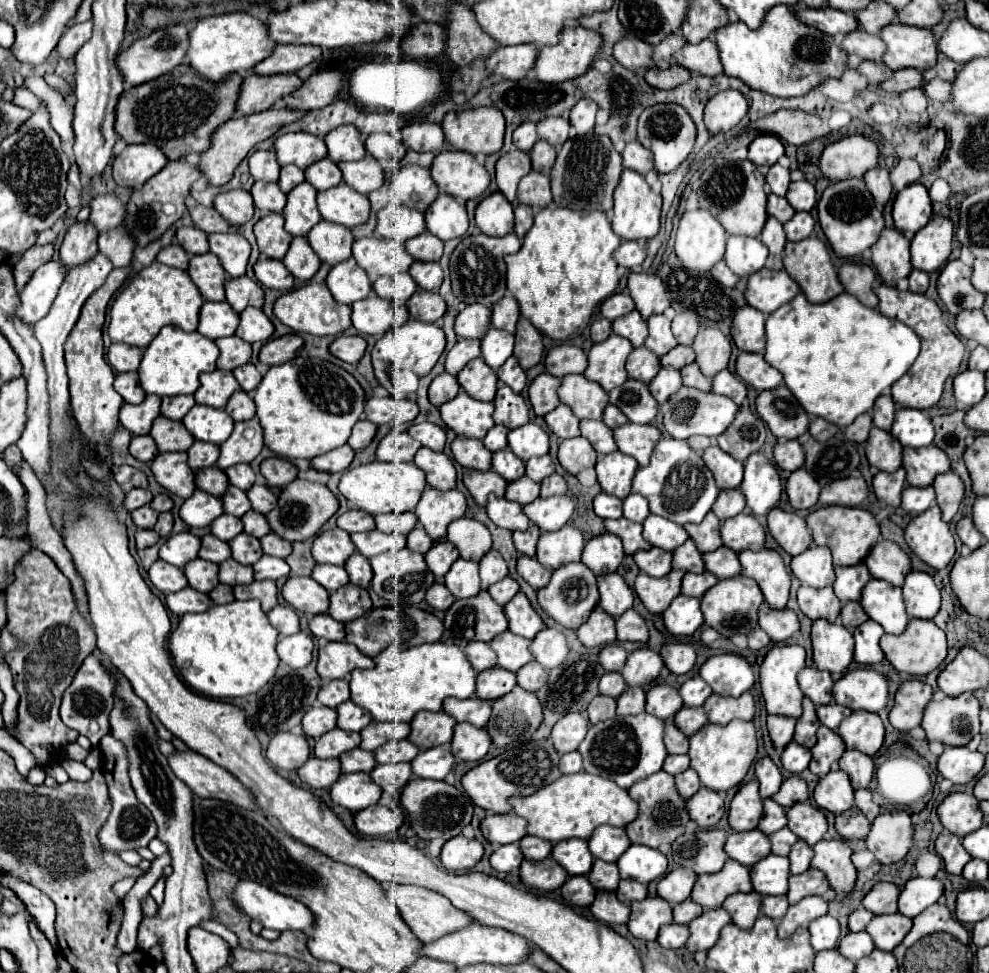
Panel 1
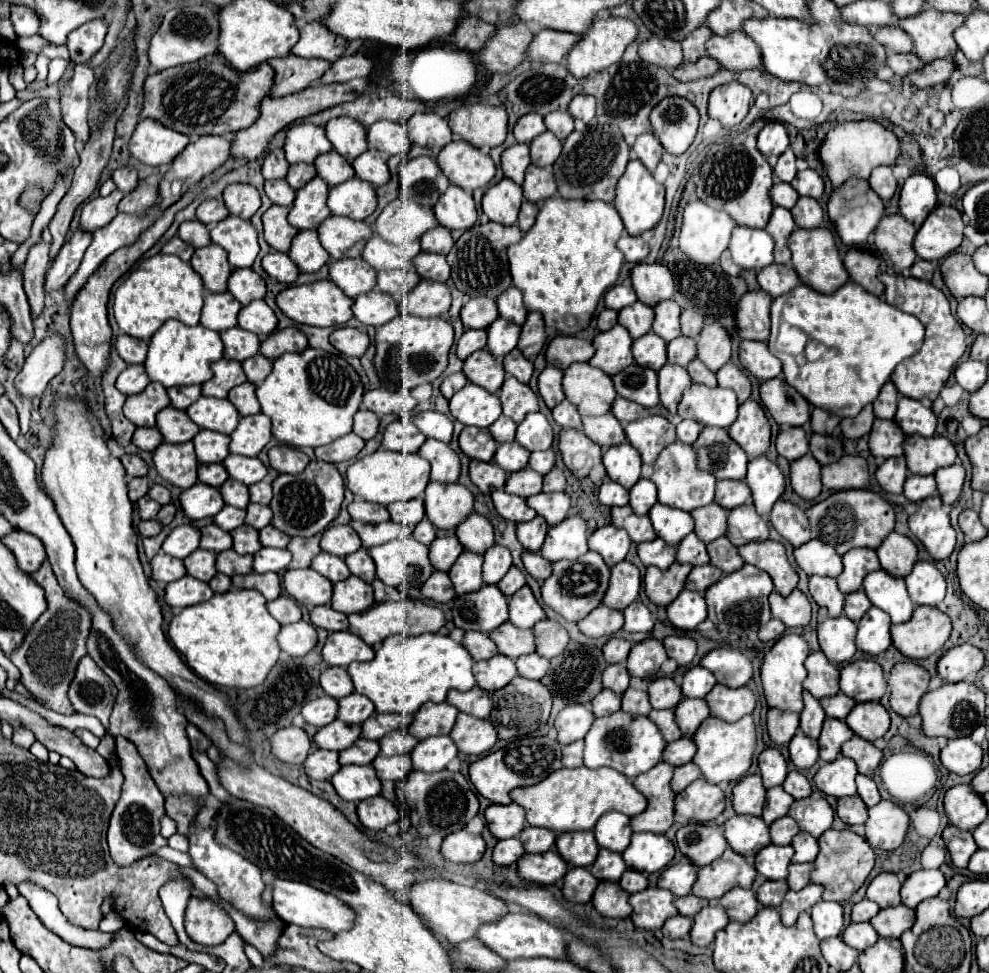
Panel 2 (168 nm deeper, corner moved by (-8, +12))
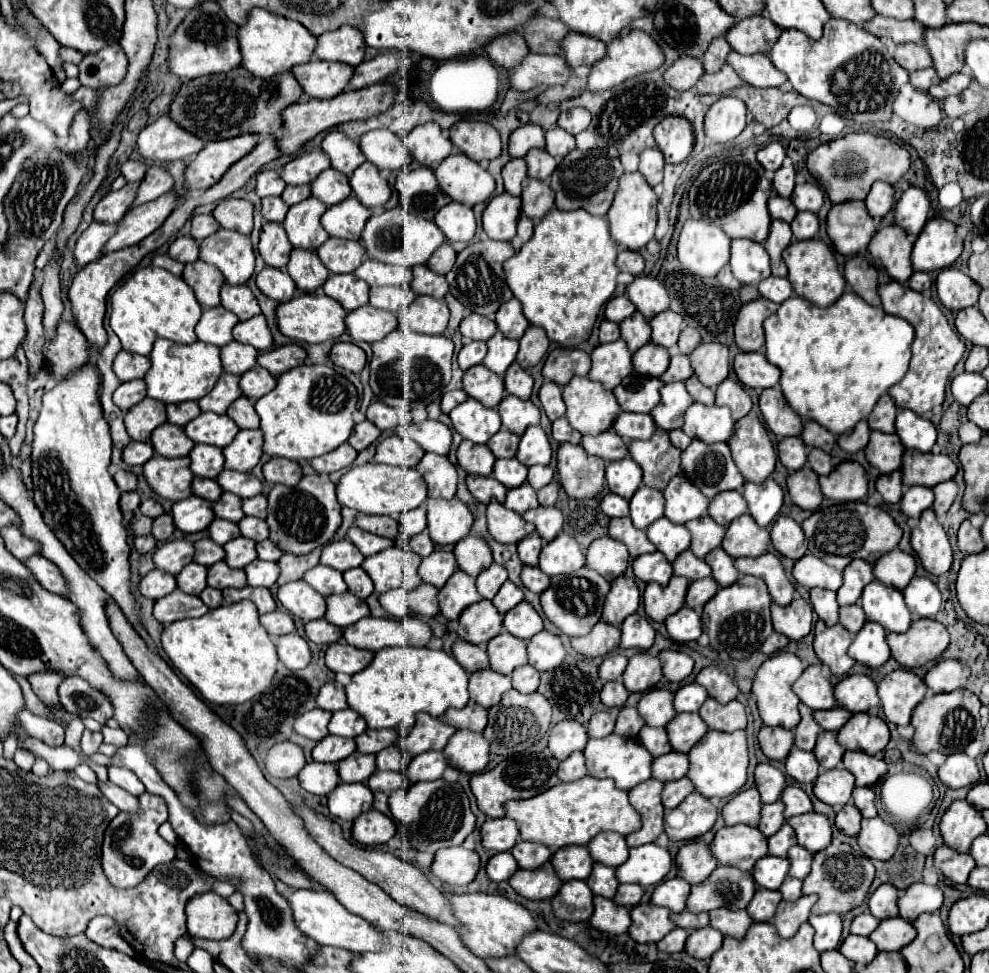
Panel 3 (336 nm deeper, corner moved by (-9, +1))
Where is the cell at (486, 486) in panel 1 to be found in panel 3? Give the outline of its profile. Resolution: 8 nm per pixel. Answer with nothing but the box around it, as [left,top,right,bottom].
[467,475,505,503]

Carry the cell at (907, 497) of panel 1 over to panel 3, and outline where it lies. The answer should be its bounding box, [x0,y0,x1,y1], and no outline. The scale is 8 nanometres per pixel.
[901,487,933,517]

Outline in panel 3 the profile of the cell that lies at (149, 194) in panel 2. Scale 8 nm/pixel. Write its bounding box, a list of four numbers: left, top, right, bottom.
[131,165,173,207]

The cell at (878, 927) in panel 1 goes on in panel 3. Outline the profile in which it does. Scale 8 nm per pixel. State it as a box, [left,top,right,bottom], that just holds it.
[871,917,917,951]

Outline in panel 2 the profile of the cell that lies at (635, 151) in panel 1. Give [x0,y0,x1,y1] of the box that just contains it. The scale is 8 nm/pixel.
[632,132,664,172]

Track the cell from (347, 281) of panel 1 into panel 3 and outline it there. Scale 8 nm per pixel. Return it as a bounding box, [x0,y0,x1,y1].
[323,275,369,311]

